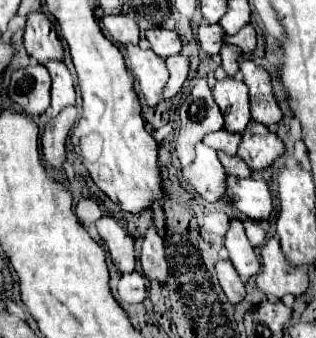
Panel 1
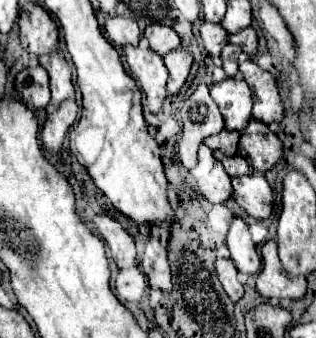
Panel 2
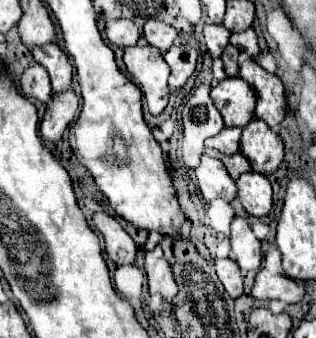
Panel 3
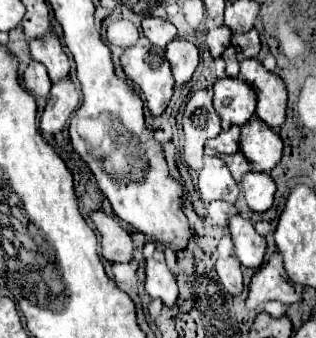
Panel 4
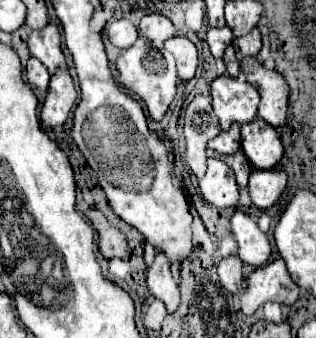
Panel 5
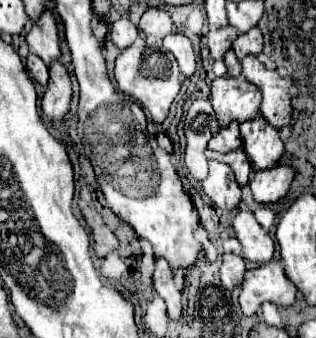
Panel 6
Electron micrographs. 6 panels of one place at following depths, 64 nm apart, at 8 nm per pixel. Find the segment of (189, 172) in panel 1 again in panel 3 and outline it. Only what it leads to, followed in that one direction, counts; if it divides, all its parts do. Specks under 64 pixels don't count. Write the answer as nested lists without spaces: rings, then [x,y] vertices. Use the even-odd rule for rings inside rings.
[[[204,154],[202,164],[194,172],[198,180],[198,190],[208,202],[214,198],[224,198],[226,202],[232,202],[236,198],[236,182],[228,176],[228,170],[220,160]]]

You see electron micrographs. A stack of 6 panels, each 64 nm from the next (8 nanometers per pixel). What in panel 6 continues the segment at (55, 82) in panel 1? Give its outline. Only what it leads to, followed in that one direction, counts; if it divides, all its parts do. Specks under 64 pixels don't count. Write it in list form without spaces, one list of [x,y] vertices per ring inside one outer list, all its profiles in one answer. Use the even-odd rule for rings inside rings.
[[[44,10],[40,18],[34,22],[34,26],[26,32],[26,42],[30,46],[30,52],[40,56],[46,66],[50,66],[52,60],[60,58],[60,44],[58,44],[58,28],[54,16]]]

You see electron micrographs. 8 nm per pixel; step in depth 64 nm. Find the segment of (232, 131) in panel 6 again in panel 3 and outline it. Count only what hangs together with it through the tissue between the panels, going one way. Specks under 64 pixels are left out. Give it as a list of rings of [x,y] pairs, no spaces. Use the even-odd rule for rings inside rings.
[[[224,128],[218,136],[206,140],[206,148],[214,148],[222,154],[236,154],[240,148],[240,128]]]

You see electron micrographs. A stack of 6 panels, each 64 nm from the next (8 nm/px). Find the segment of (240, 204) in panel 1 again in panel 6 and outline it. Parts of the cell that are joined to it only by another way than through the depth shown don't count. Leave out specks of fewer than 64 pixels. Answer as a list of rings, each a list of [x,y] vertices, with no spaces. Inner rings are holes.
[[[278,164],[270,170],[260,170],[254,174],[250,182],[252,194],[258,202],[264,202],[264,204],[278,202],[288,194],[294,176],[296,176],[296,170],[286,164]]]

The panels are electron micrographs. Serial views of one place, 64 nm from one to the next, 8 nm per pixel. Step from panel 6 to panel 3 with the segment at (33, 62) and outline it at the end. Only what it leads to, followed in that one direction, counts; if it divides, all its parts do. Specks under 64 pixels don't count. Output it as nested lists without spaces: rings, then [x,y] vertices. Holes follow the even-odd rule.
[[[32,64],[20,76],[20,90],[34,102],[48,102],[52,98],[52,86],[48,72],[40,64]]]

